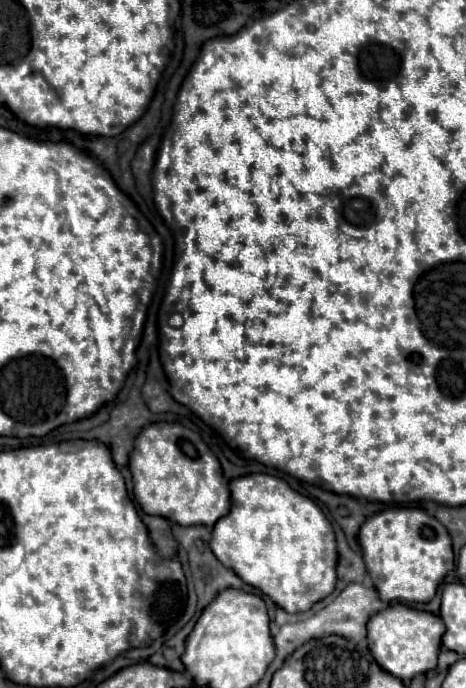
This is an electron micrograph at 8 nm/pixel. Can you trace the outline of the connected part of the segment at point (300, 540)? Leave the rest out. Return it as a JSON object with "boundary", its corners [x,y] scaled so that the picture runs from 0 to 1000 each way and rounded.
{"boundary":[[[541,688],[498,696],[494,725],[498,725],[494,746],[464,757],[451,786],[451,798],[481,824],[502,827],[524,847],[558,856],[618,891],[661,888],[674,876],[682,876],[687,871],[717,859],[725,815],[721,781],[708,757],[700,754],[700,749],[691,746],[674,725],[644,719],[609,696],[571,688]]]}

